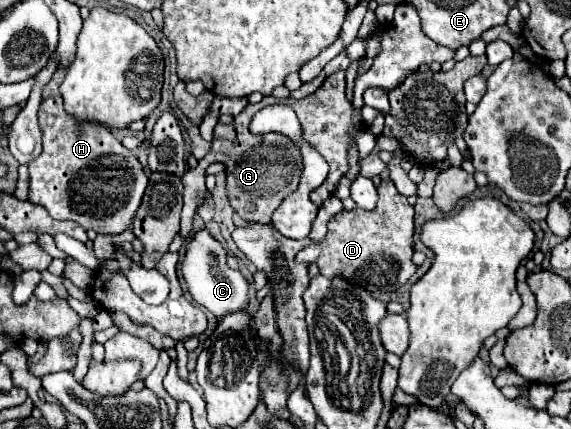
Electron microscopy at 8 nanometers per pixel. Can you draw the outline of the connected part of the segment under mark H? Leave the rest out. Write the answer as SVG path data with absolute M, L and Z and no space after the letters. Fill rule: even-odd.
M62 96L46 98L38 110L42 154L28 164L28 202L40 204L56 220L74 220L84 230L118 234L128 230L148 178L144 168L120 140L96 122L82 122L64 110Z

